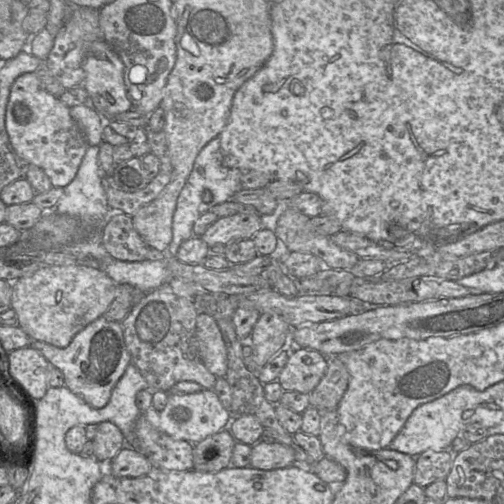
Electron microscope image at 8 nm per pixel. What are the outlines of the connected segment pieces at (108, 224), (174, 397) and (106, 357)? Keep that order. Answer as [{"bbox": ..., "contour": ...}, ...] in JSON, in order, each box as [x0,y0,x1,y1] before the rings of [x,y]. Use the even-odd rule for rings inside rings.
[{"bbox":[102,210,165,261],"contour":[[[111,210],[104,221],[102,244],[113,258],[120,261],[165,259],[161,251],[145,243],[133,226],[132,217],[120,210]]]},{"bbox":[158,381,230,444],"contour":[[[180,381],[169,391],[165,408],[158,413],[158,429],[176,440],[197,444],[223,430],[230,413],[212,389],[204,389],[192,381]]]},{"bbox":[29,316,131,409],"contour":[[[103,316],[77,333],[66,348],[58,348],[42,341],[32,341],[29,346],[39,351],[52,366],[63,373],[68,389],[97,409],[108,404],[113,388],[131,363],[122,323],[108,321]]]}]

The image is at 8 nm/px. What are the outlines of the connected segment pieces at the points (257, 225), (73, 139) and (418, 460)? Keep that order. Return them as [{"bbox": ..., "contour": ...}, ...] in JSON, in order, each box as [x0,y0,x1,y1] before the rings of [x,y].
[{"bbox":[200,213,263,248],"contour":[[[238,213],[219,218],[200,237],[211,248],[217,244],[251,239],[262,228],[263,216],[259,213]]]},{"bbox":[5,72,89,188],"contour":[[[35,72],[22,74],[14,81],[7,103],[5,126],[11,149],[16,156],[26,164],[42,169],[50,178],[52,187],[64,188],[74,179],[89,145],[70,115],[70,108],[42,88]]]},{"bbox":[414,450,454,488],"contour":[[[426,450],[415,458],[414,483],[426,488],[431,483],[446,479],[451,471],[454,454],[450,450]]]}]

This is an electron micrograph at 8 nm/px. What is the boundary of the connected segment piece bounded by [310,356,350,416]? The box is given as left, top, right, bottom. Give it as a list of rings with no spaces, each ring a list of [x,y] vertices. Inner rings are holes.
[[[337,356],[327,357],[327,370],[310,393],[310,406],[320,412],[337,409],[349,384],[349,372]]]

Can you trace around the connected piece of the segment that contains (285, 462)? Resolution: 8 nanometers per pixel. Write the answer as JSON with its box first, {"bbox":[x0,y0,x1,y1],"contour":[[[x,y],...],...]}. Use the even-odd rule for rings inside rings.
{"bbox":[250,442,296,470],"contour":[[[257,442],[252,446],[250,467],[275,470],[296,464],[294,450],[279,442]]]}

